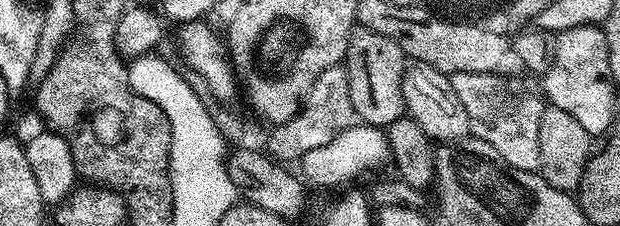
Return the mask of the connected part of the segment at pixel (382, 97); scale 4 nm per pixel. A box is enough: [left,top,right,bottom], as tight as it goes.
[346,28,406,128]

